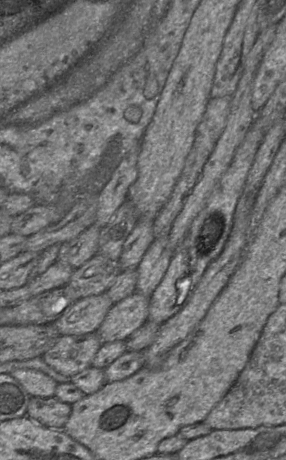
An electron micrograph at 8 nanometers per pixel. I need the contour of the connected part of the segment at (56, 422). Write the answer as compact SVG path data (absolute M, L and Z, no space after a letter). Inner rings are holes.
M33 398L29 401L27 416L37 424L53 430L64 430L72 409L56 398Z

